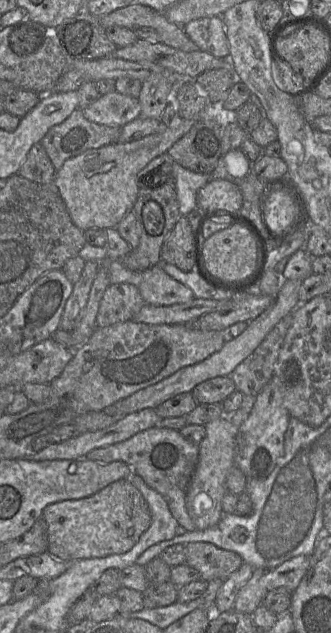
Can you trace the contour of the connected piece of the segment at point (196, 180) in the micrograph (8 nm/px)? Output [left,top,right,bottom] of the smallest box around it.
[172,161,211,216]

